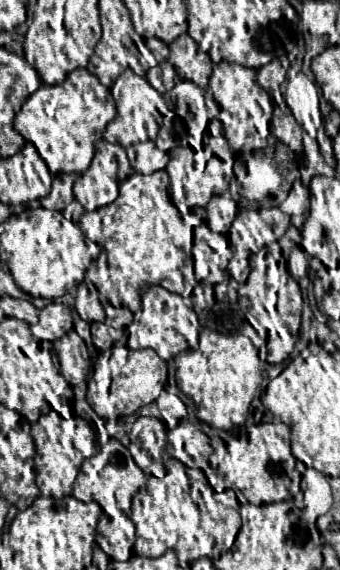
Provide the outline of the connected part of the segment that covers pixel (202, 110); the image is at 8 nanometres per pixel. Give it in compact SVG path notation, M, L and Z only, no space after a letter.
M180 80L174 86L176 105L174 112L185 123L188 143L194 150L194 167L204 170L207 160L204 155L203 136L209 122L219 114L219 106L206 89L193 82Z

